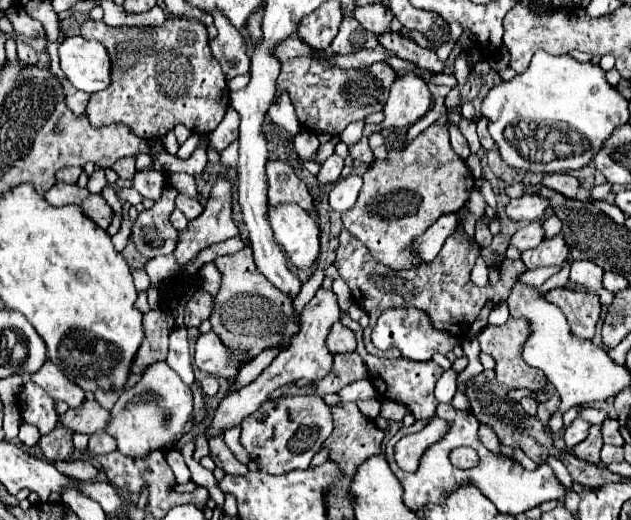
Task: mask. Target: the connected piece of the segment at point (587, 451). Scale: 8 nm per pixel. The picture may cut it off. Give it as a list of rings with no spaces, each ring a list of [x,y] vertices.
[[[591,426],[591,434],[587,440],[583,440],[581,444],[573,446],[573,456],[585,460],[585,462],[591,462],[591,464],[597,464],[599,462],[599,450],[603,446],[603,438],[601,438],[601,428],[599,426]]]

